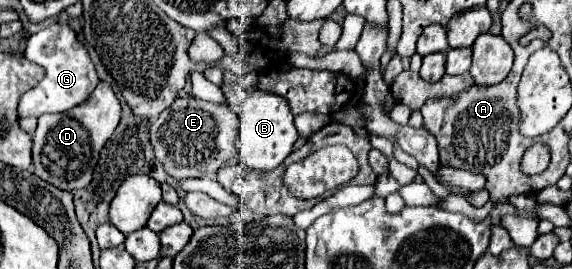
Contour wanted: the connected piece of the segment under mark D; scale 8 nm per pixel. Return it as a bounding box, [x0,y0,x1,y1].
[31,82,121,192]

